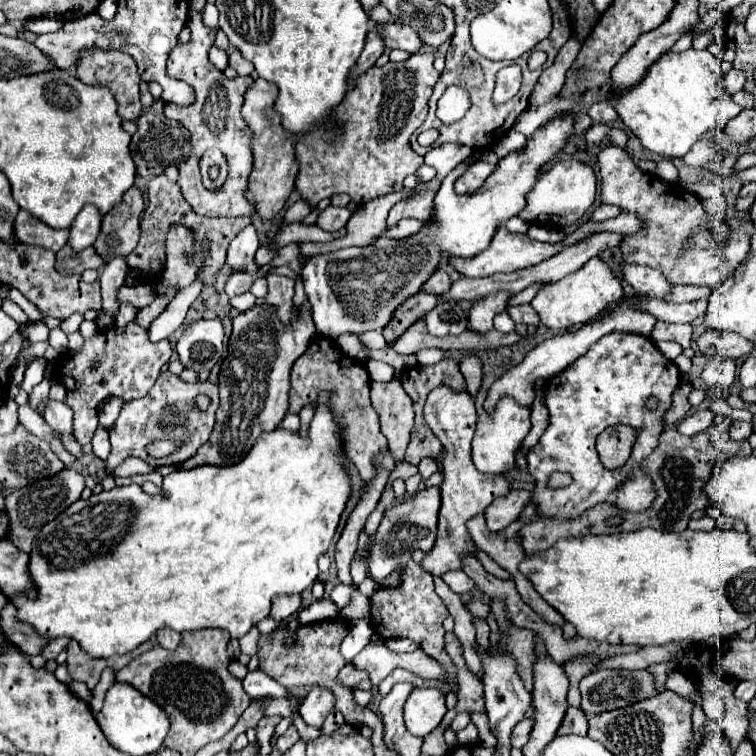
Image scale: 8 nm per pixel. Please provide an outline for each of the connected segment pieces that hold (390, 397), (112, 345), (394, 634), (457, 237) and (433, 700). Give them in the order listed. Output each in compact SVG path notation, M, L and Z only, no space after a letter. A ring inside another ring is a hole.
M393 376L389 382L371 382L371 402L379 412L381 432L389 440L391 456L395 462L403 462L413 428L413 408L399 378Z
M131 322L127 332L119 332L111 328L101 336L85 342L81 352L71 352L71 356L63 354L63 362L59 358L55 366L55 378L63 382L67 388L65 402L75 412L73 434L81 446L91 442L91 436L97 428L97 404L109 396L121 396L125 402L133 398L143 398L155 384L159 370L163 364L169 362L173 350L167 340L149 342L147 330ZM93 360L97 362L97 370L93 370Z
M409 560L405 574L403 574L403 584L399 588L379 588L371 596L371 628L383 638L411 638L415 640L427 656L437 660L443 670L445 670L445 680L449 686L453 686L453 692L459 692L459 680L457 680L457 668L451 662L447 650L445 650L445 628L443 620L449 616L449 610L445 602L435 594L433 590L433 576L423 570L419 562Z
M557 112L551 120L543 122L529 138L527 144L521 150L513 150L507 156L499 158L495 164L495 170L487 178L487 182L473 194L457 194L453 190L453 182L457 176L465 172L465 162L459 164L441 184L437 196L435 196L435 206L431 220L413 236L403 238L403 240L393 240L387 236L381 236L377 242L363 246L363 248L345 248L339 252L329 252L329 254L317 254L311 256L311 260L305 264L301 276L307 292L307 300L311 304L311 318L317 328L317 336L335 340L345 332L351 334L363 334L369 330L383 330L389 326L393 320L395 310L413 294L423 290L423 284L433 276L433 272L441 266L441 260L451 260L451 258L473 258L485 248L489 248L495 232L513 216L521 214L527 202L527 194L535 188L537 178L543 172L543 166L547 166L569 142L573 136L573 126L575 126L575 116L573 112Z
M417 688L409 694L403 706L405 728L413 736L423 738L439 726L445 712L445 696L437 688Z

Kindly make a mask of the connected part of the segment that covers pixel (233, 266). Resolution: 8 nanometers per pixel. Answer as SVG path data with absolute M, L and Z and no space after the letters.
M247 226L233 238L227 250L227 266L231 272L247 272L247 274L257 274L261 266L255 262L255 252L259 248L257 242L257 232L253 226Z

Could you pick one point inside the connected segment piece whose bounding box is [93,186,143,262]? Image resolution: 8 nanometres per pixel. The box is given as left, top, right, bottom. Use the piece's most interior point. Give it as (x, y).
(119, 234)

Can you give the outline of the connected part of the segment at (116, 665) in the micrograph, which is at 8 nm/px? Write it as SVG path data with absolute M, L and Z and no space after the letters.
M71 640L69 646L67 646L67 654L69 654L67 666L69 666L69 672L71 672L73 680L85 682L85 684L89 686L89 690L93 690L93 686L97 684L97 680L99 680L99 676L101 676L101 670L103 670L105 666L111 666L113 670L119 670L119 668L127 666L129 660L137 658L139 654L143 654L145 650L149 650L151 646L153 646L151 642L143 642L143 644L139 644L133 652L121 654L121 656L115 654L115 656L111 656L111 658L93 658L93 656L89 656L89 654L79 646L77 640Z

